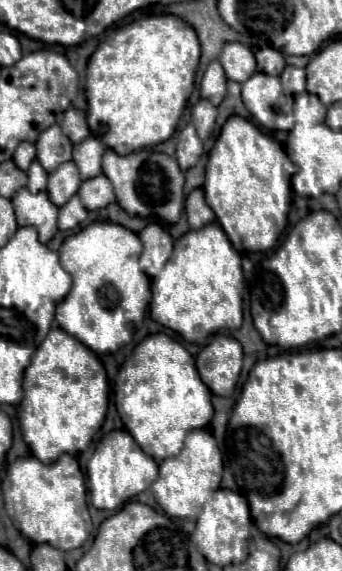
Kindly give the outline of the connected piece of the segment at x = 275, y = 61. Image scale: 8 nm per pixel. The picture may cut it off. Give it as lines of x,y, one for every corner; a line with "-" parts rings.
260,48
256,52
256,62
258,62
258,72
266,72
270,76
280,76
284,66
286,66
286,60
284,60
284,54
278,52
276,48

